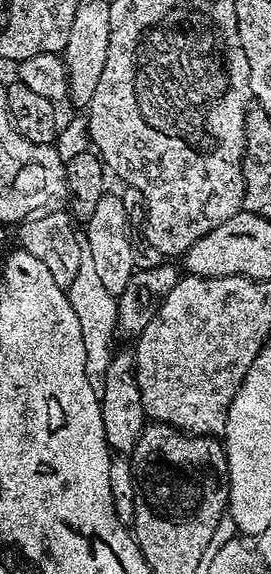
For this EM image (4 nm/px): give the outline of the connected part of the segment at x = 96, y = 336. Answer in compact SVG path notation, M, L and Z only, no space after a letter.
M85 237L78 241L80 246L80 268L77 271L76 280L67 288L68 299L73 305L74 313L77 314L77 321L80 322L82 337L85 348L85 377L88 378L89 386L93 395L103 398L105 395L105 374L111 364L113 354L109 345L115 338L118 323L116 321L116 298L108 293L105 285L98 278L94 270L93 257L90 252L89 243Z

